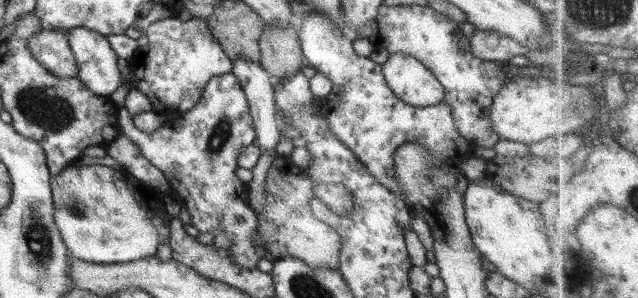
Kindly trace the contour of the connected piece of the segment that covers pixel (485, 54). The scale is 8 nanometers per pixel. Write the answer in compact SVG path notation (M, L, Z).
M477 30L470 37L470 49L477 58L494 62L510 61L514 56L531 55L529 48L516 43L496 32L480 32Z

